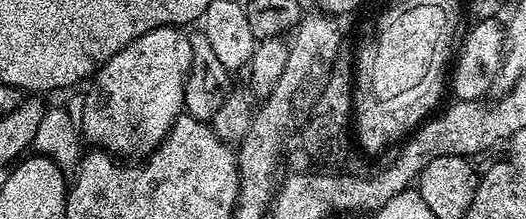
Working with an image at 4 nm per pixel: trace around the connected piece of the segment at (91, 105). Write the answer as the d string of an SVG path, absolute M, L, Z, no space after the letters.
M181 26L157 27L136 37L108 60L89 84L90 92L82 103L82 119L80 115L85 142L122 161L145 160L183 114L184 85L193 64L194 47Z

